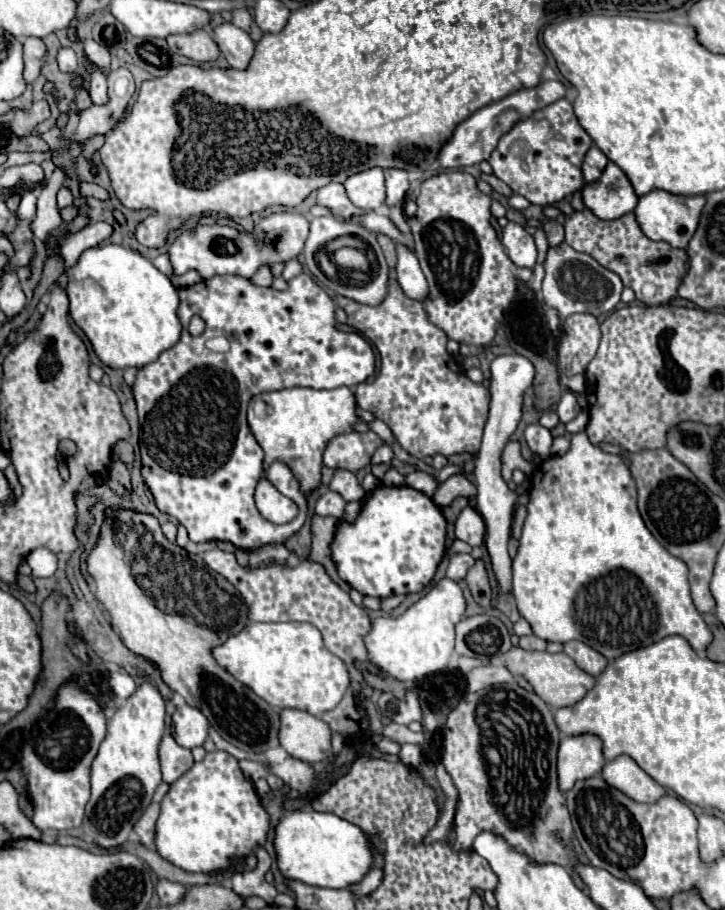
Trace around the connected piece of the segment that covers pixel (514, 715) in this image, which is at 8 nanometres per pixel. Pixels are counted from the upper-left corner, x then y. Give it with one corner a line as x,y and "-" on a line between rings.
518,682
490,686
476,694
468,694
450,712
443,728
443,739
442,763
458,790
458,810
453,822
456,839
452,848
456,852
463,851
463,848
470,850
472,840
482,830
492,830
504,836
512,848
528,854
536,862
552,862
570,868
576,886
584,888
584,882
572,870
576,862
572,848
572,824
556,776
560,730
554,722
550,706
542,702
542,698
538,698
534,692
518,686

